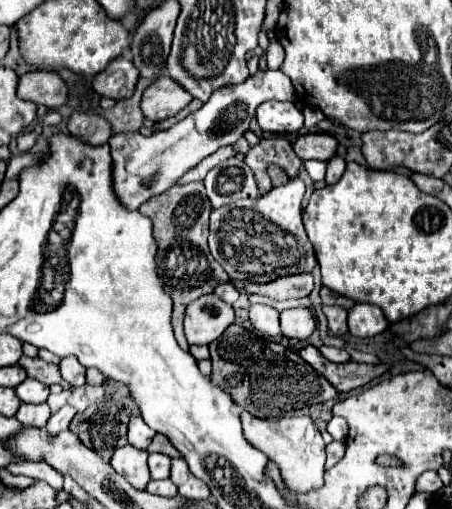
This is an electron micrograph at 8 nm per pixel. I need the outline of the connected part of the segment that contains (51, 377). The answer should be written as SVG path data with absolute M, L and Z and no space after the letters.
M23 355L19 359L19 365L23 365L23 369L27 371L27 375L31 379L37 379L45 385L53 385L53 383L59 383L63 389L71 389L71 385L67 385L61 377L61 373L57 371L57 365L51 365L47 361L43 361L41 357L27 357Z

